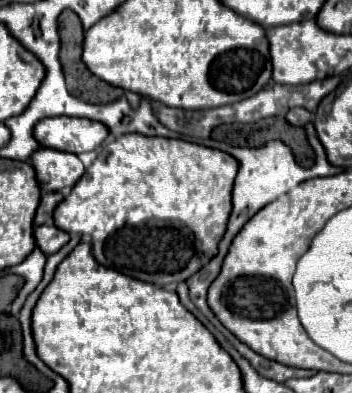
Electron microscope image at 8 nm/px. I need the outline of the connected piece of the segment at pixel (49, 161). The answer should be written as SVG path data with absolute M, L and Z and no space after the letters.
M40 148L32 154L30 160L34 164L42 192L72 188L84 174L84 164L80 162L80 158L62 150Z

